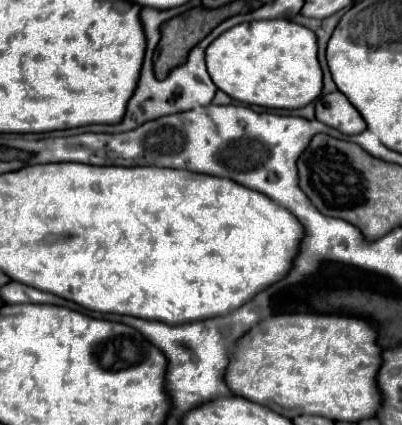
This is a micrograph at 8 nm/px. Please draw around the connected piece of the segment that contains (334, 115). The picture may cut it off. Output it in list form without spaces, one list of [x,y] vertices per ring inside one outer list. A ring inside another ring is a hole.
[[[341,92],[321,96],[315,104],[315,110],[319,122],[337,128],[343,134],[361,134],[367,130],[367,124],[357,108],[353,108],[353,104]]]

